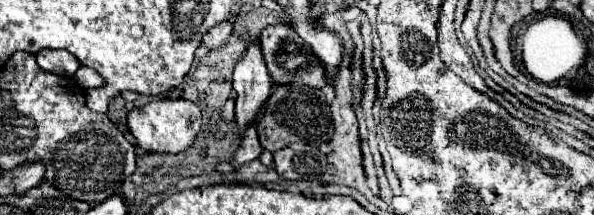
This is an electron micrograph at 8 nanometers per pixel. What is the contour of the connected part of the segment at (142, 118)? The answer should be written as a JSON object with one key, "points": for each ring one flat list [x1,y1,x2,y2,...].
{"points":[[152,100,140,108,132,108,128,114,128,130,136,138,136,144,152,154,178,154,184,152,196,138,202,126,200,108,190,100]]}

